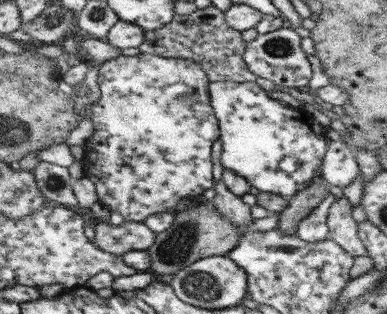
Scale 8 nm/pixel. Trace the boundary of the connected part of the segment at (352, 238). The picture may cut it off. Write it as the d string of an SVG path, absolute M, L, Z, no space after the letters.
M346 196L334 202L328 217L330 238L340 243L352 256L367 256L368 249L360 238L359 223L352 216L352 208Z

